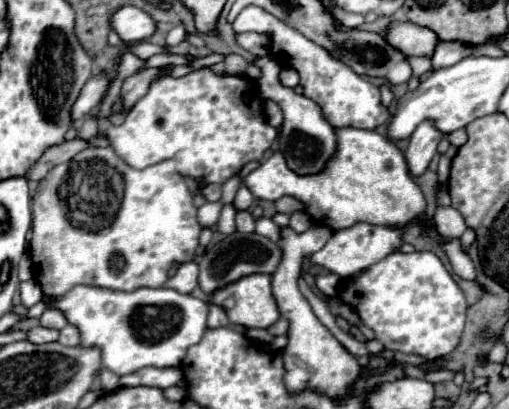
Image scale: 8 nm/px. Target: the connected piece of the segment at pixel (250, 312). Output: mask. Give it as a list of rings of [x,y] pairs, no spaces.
[[[248,274],[214,290],[210,304],[220,306],[232,324],[244,324],[246,328],[268,328],[280,318],[266,274]]]

